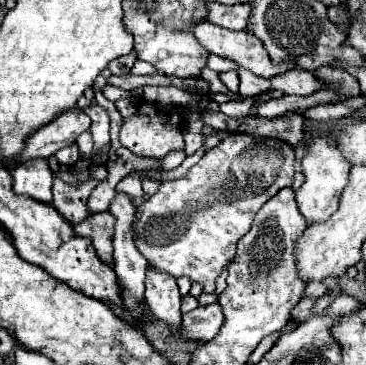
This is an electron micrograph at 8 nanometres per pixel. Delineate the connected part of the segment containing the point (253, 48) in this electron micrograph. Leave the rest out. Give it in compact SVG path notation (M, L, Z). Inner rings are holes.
M208 21L194 23L190 31L198 39L198 43L204 45L208 53L216 53L224 59L230 59L236 65L250 69L254 75L274 77L290 69L288 65L274 67L270 63L266 49L262 47L262 41L258 41L258 37L254 37L252 33L230 31Z

